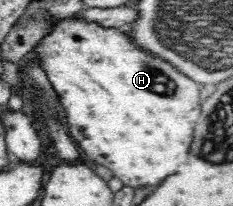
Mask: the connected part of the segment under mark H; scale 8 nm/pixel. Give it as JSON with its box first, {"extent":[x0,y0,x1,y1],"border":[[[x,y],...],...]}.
{"extent":[32,17,200,188],"border":[[[68,17],[67,19],[58,21],[47,35],[40,39],[40,44],[36,46],[32,55],[41,65],[44,72],[48,75],[48,80],[52,83],[54,90],[60,96],[60,102],[68,114],[68,132],[71,138],[77,143],[82,152],[96,161],[97,164],[108,164],[108,168],[112,168],[118,178],[132,188],[140,188],[140,186],[158,186],[164,178],[168,178],[170,174],[174,174],[176,170],[180,170],[180,166],[184,166],[186,156],[190,154],[190,144],[192,144],[192,134],[194,134],[194,124],[196,118],[200,116],[200,86],[196,82],[192,82],[184,74],[175,70],[170,64],[167,64],[160,58],[155,58],[146,52],[143,52],[138,46],[132,46],[130,40],[124,36],[123,28],[100,27],[96,23],[88,23],[82,19]]]}

